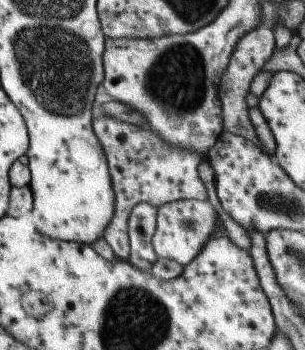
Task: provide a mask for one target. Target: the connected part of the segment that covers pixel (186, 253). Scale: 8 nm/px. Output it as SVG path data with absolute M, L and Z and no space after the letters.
M178 200L159 207L154 247L159 258L176 260L188 266L203 251L210 237L220 229L220 217L210 201Z

